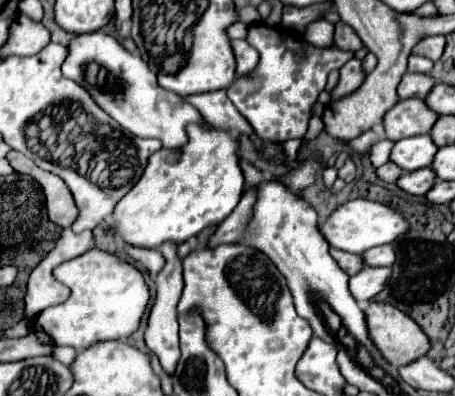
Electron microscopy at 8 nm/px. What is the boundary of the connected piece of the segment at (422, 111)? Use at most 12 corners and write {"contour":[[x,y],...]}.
{"contour":[[419,98],[400,100],[384,116],[385,134],[429,134],[437,114]]}

